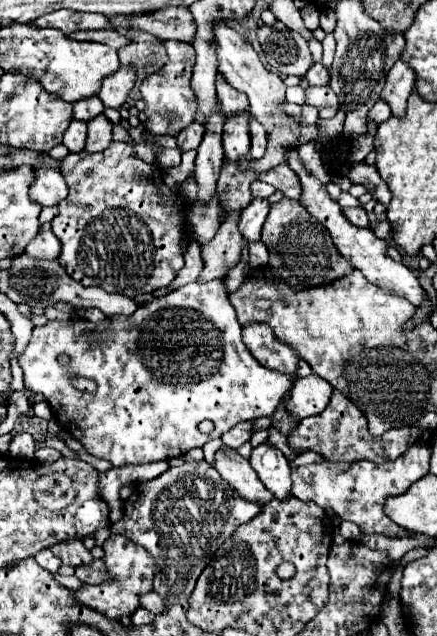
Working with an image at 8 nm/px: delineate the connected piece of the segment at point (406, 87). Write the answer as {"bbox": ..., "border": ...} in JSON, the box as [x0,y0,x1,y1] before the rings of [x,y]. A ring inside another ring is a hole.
{"bbox":[381,61,415,117],"border":[[[397,61],[389,75],[387,75],[387,83],[383,87],[381,97],[391,105],[391,113],[397,117],[403,117],[405,113],[405,105],[409,99],[409,93],[415,87],[415,71],[405,63],[405,61]]]}

